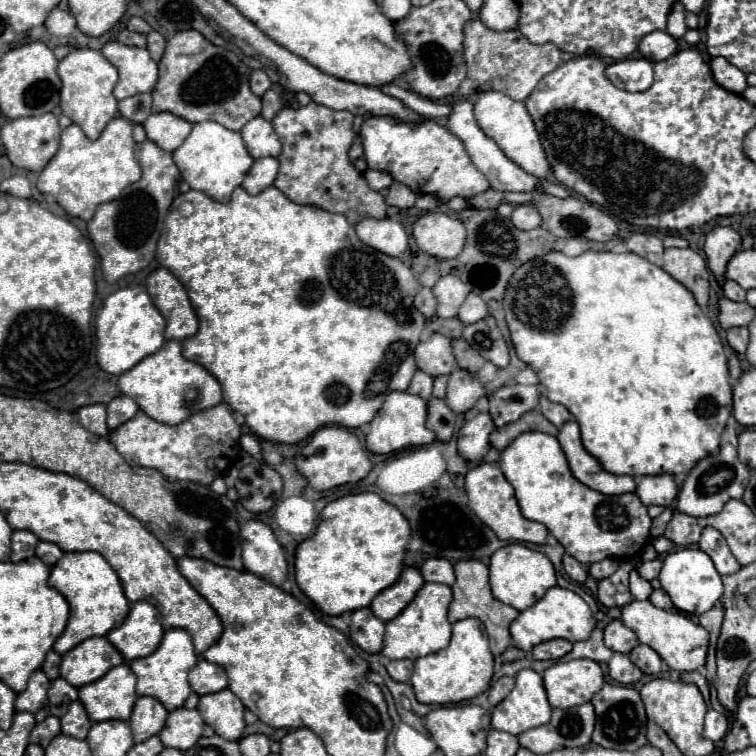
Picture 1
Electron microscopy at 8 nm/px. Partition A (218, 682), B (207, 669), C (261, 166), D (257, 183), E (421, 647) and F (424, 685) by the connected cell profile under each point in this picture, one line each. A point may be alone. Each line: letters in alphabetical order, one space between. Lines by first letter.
A B
C D
E
F

